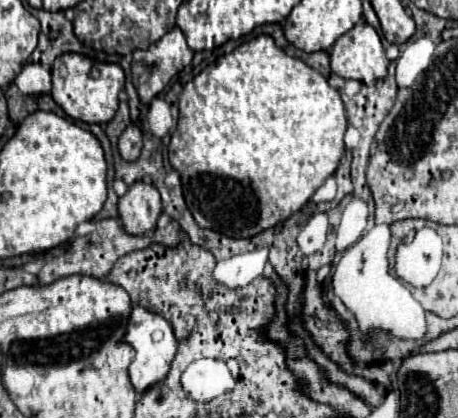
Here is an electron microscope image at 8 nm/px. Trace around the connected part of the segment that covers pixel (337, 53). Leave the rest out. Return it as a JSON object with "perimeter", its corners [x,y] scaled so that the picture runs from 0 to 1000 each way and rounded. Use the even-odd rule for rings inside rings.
{"perimeter":[[[784,53],[775,67],[753,77],[731,100],[731,110],[723,115],[723,167],[731,177],[740,177],[745,187],[784,191],[784,196],[806,206],[819,191],[832,191],[832,187],[845,182],[845,158],[849,158],[849,144],[841,139],[841,120],[836,120],[832,91],[819,77],[819,67],[806,62],[801,53]]]}

